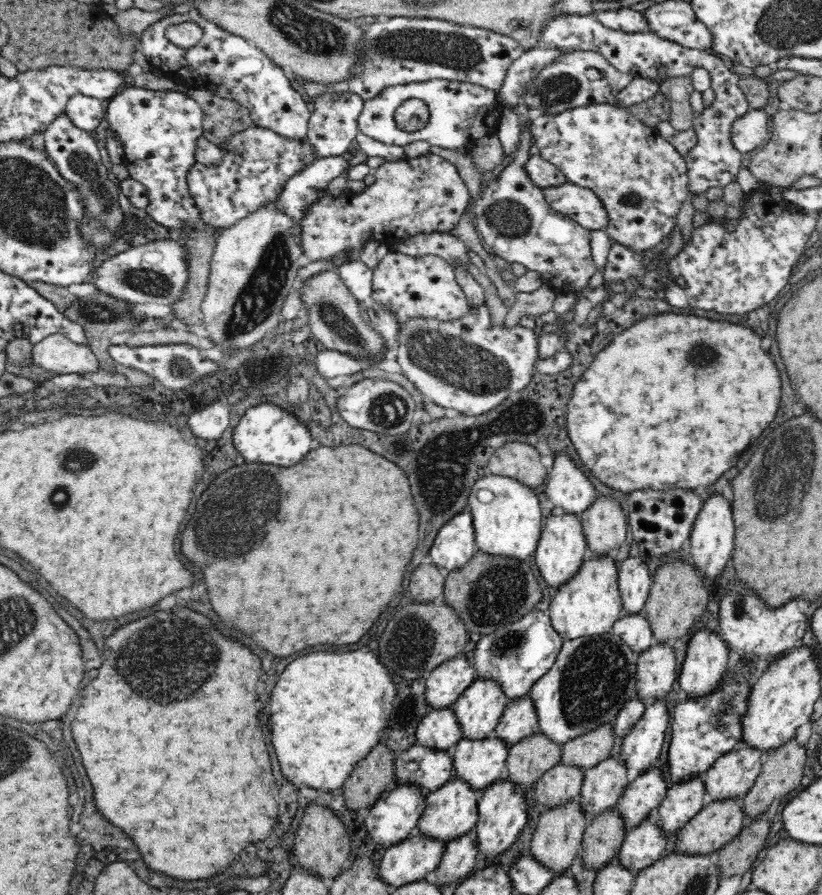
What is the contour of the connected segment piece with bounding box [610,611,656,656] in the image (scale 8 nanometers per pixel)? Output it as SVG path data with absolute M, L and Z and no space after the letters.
M641 612L638 614L625 613L612 624L610 630L622 639L623 644L631 648L636 655L640 656L647 652L656 640L649 627L649 622Z

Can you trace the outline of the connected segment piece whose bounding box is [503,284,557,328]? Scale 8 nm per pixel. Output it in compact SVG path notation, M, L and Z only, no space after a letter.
M543 284L534 292L517 293L515 303L509 308L507 317L503 322L504 327L517 326L520 318L526 314L533 314L537 317L550 312L556 295L557 291L547 284Z

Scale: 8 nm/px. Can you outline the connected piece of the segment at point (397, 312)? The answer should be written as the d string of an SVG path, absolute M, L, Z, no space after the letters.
M390 250L373 268L369 308L373 310L375 305L389 310L400 326L410 318L435 318L442 322L462 318L468 312L468 300L454 278L452 265L438 256L418 258Z

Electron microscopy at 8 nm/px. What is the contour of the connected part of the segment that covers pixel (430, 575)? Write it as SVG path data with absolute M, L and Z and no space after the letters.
M429 559L412 572L410 578L410 594L412 600L420 604L428 604L440 600L445 589L445 579L440 568Z

